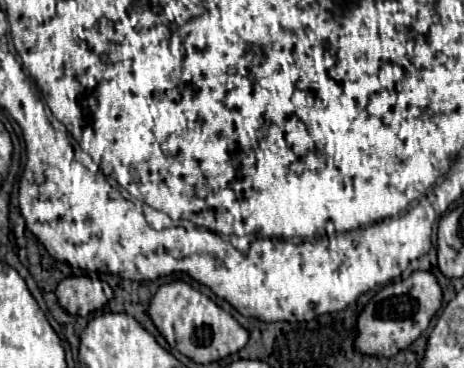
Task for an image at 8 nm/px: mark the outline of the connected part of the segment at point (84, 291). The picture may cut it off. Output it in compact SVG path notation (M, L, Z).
M87 274L66 277L56 289L60 305L72 315L88 315L108 304L113 297L111 287L99 277Z

